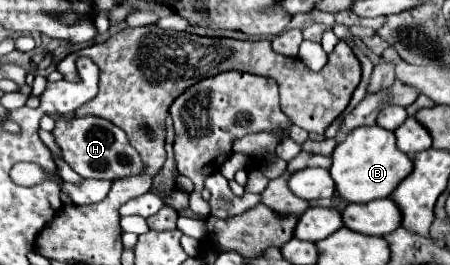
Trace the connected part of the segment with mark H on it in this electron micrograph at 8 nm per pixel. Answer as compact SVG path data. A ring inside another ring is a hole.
M60 117L56 121L56 127L52 131L52 135L56 137L56 143L62 149L62 157L64 161L82 177L90 179L110 179L116 181L118 177L128 177L140 171L142 163L140 163L140 155L138 151L128 143L128 137L122 129L118 129L114 123L106 121L106 119L98 119L98 117L72 117L72 119L64 119Z

